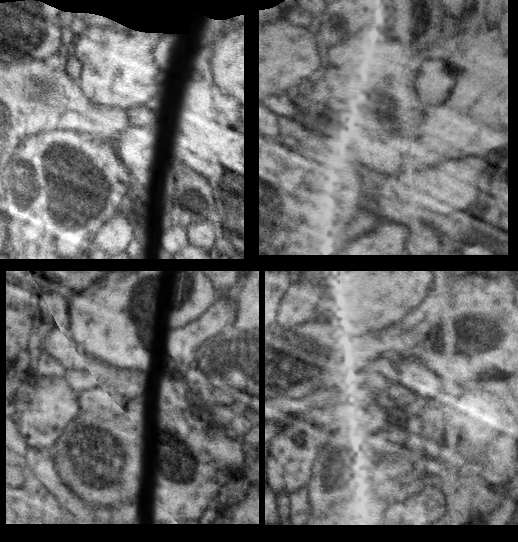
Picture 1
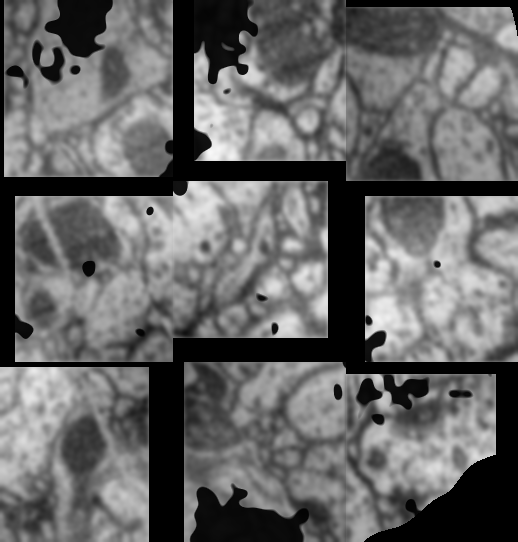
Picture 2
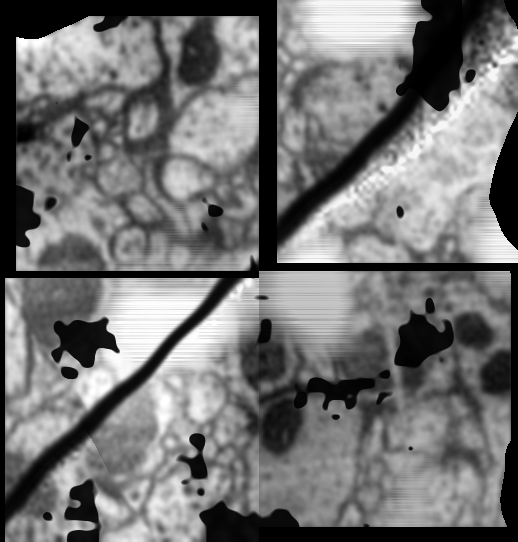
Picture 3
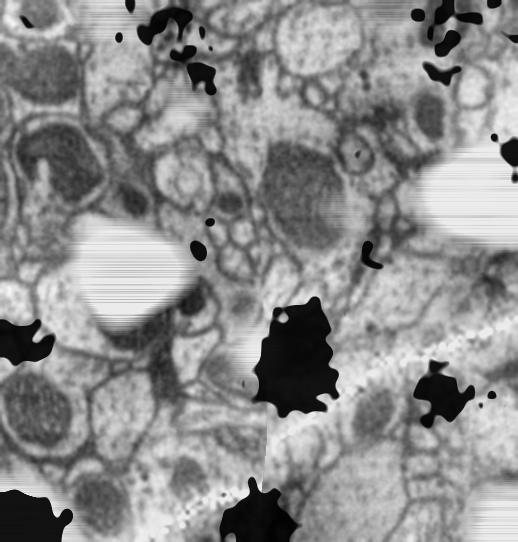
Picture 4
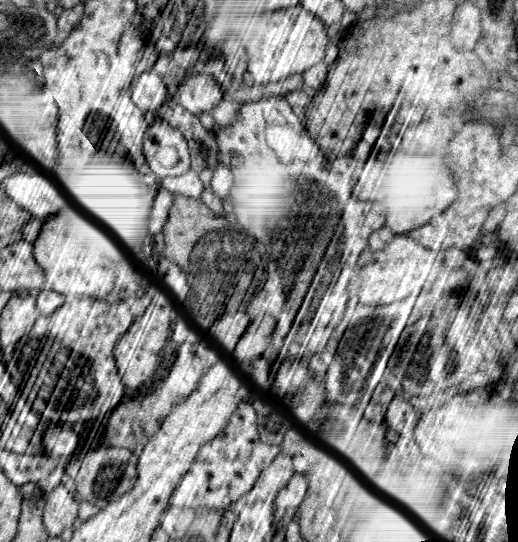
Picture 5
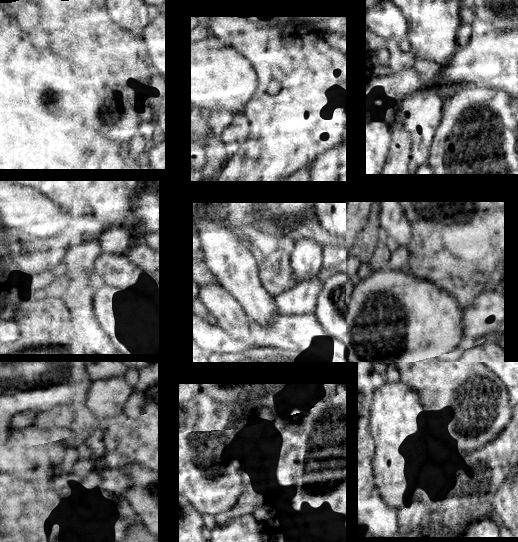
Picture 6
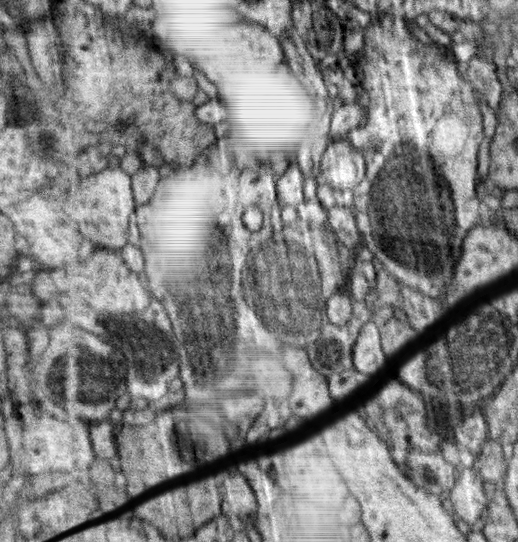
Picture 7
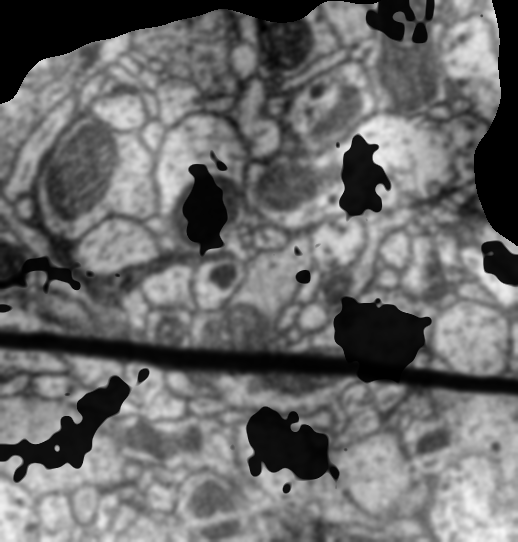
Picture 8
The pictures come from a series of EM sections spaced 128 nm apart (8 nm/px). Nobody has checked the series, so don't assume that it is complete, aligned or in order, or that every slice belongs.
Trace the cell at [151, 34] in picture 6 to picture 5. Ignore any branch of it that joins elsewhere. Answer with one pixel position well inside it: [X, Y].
[284, 42]

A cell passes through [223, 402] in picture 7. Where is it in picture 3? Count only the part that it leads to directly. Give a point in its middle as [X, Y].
[233, 418]

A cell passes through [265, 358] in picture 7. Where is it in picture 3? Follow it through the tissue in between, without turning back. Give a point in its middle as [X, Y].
[207, 395]

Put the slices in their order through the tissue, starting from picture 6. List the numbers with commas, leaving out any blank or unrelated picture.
6, 1, 4, 8, 5, 7, 3, 2

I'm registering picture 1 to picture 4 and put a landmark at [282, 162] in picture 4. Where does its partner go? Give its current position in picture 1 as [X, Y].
[232, 196]

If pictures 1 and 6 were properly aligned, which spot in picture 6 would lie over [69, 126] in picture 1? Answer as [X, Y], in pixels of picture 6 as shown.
[476, 91]

